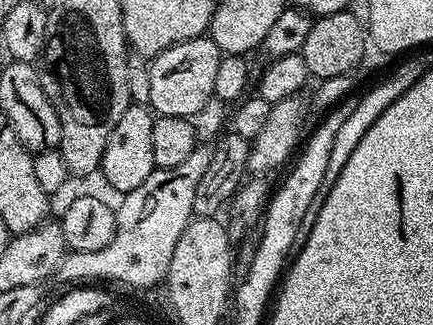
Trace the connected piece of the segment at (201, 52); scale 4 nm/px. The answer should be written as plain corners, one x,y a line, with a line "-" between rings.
209,37
181,41
150,60
149,106
156,116
190,119
213,97
213,80
221,58
219,47

